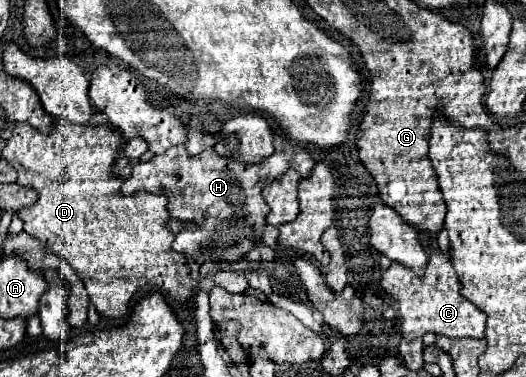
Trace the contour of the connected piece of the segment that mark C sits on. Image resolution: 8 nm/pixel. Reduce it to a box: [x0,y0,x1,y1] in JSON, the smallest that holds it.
[382,249,486,339]

